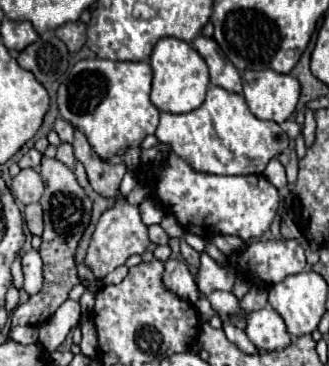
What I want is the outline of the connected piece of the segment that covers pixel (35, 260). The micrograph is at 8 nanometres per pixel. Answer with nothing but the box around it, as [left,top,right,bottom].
[23,249,43,295]

